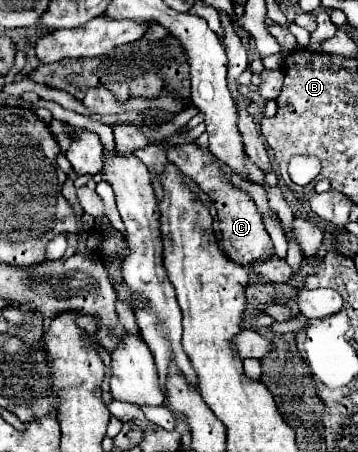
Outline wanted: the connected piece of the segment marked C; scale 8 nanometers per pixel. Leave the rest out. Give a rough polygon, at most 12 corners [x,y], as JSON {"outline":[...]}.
{"outline":[[195,141],[175,163],[215,203],[223,251],[251,265],[273,257],[255,201]]}

